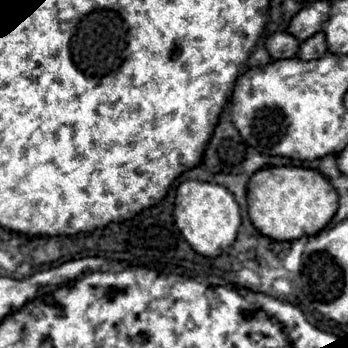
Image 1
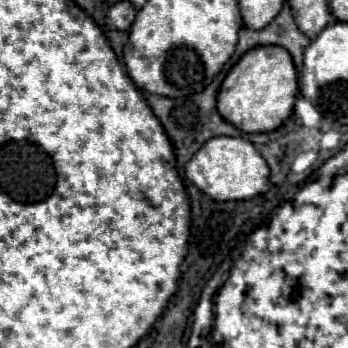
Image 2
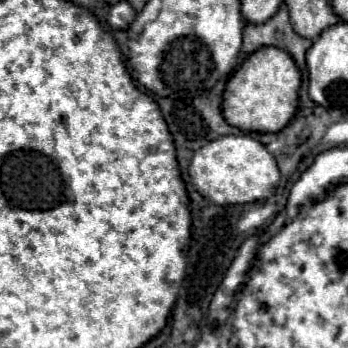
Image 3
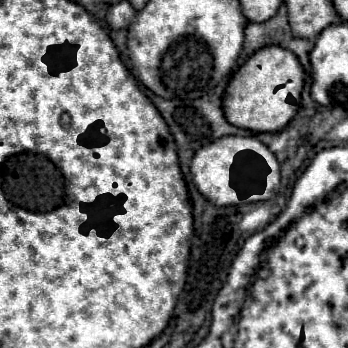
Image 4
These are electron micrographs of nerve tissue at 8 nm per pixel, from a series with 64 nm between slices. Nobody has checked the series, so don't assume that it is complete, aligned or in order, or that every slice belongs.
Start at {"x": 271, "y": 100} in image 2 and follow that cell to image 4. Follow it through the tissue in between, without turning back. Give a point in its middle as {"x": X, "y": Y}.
{"x": 265, "y": 93}

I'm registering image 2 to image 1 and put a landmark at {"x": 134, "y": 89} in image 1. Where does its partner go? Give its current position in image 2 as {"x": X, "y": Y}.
{"x": 80, "y": 164}

